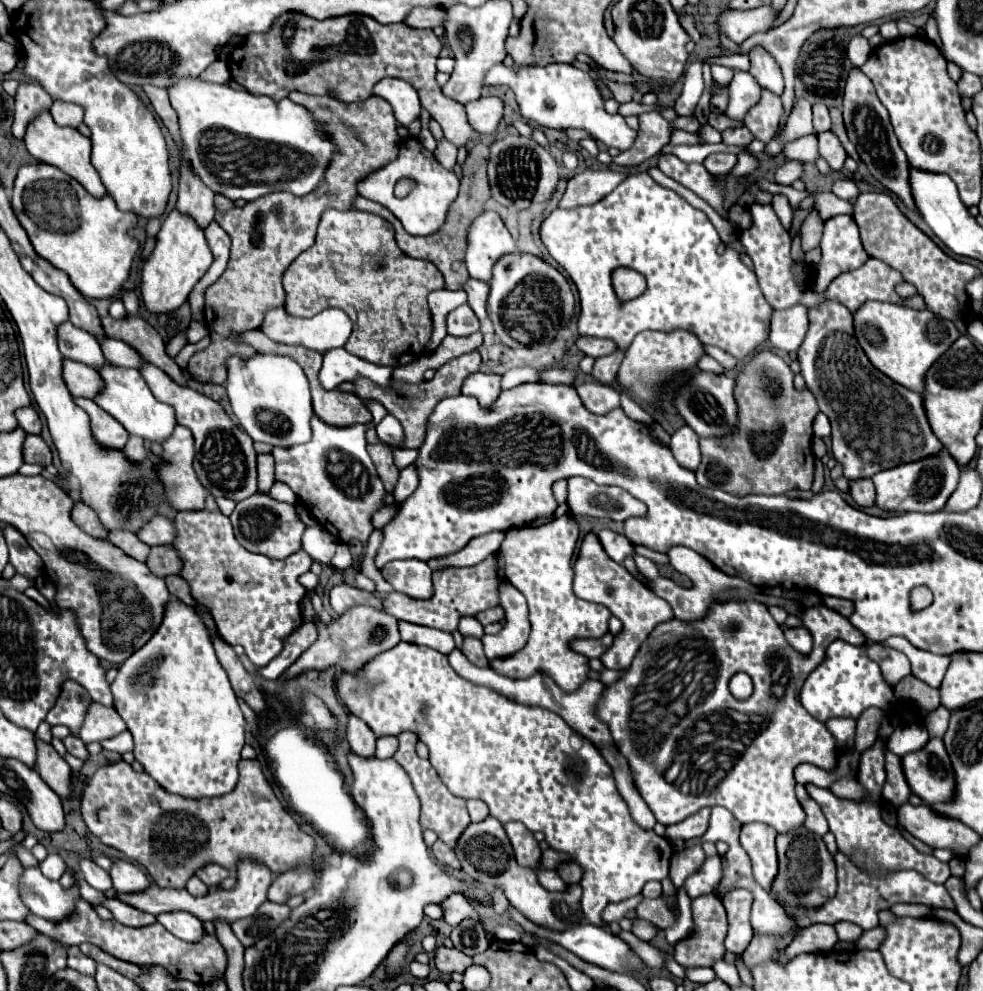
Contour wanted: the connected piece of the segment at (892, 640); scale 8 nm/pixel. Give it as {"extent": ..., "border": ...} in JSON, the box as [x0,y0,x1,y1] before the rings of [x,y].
{"extent":[882,636,950,687],"border":[[[900,636],[888,637],[882,641],[882,645],[888,645],[892,649],[902,651],[910,663],[912,663],[912,675],[920,681],[928,683],[930,687],[940,687],[942,677],[946,673],[946,667],[950,664],[950,656],[934,655],[928,651],[920,651],[914,645],[910,645],[908,639]]]}

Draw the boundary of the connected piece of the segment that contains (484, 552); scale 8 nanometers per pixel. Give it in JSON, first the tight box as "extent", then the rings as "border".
{"extent":[428,531,505,569],"border":[[[493,531],[484,535],[484,537],[476,537],[472,539],[464,549],[460,549],[460,553],[452,553],[450,557],[436,557],[432,561],[428,561],[428,565],[432,569],[442,569],[446,565],[474,565],[484,561],[488,555],[496,553],[500,549],[500,543],[505,538],[502,531]]]}

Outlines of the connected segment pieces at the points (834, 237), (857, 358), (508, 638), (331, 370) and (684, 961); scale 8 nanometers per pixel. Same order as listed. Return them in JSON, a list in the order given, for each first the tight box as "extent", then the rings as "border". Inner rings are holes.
[{"extent":[812,215,868,291],"border":[[[834,215],[826,221],[820,249],[822,261],[812,271],[812,289],[816,291],[824,291],[834,277],[858,269],[868,259],[858,225],[850,215]]]},{"extent":[798,301,940,479],"border":[[[824,301],[816,309],[810,309],[810,329],[806,333],[804,343],[798,349],[798,363],[800,373],[806,381],[808,391],[816,397],[820,411],[830,419],[832,425],[832,453],[836,455],[836,461],[844,469],[844,477],[864,479],[872,477],[878,471],[898,467],[900,463],[918,461],[922,457],[928,457],[932,453],[940,451],[940,441],[932,433],[932,427],[928,425],[928,417],[924,413],[924,399],[920,393],[914,393],[902,385],[894,387],[896,383],[880,373],[866,357],[866,353],[860,349],[860,343],[854,337],[854,317],[844,305],[838,301]]]},{"extent":[482,580,530,659],"border":[[[506,580],[500,583],[500,605],[506,611],[506,623],[502,631],[482,637],[484,653],[488,659],[516,653],[516,649],[522,649],[522,645],[526,645],[530,633],[528,603],[524,595]]]},{"extent":[318,349,392,389],"border":[[[334,349],[324,355],[322,369],[318,373],[318,381],[324,389],[334,389],[344,379],[372,379],[372,383],[382,385],[382,389],[390,387],[390,375],[392,369],[378,367],[372,363],[366,363],[354,355],[350,355],[344,349]]]},{"extent":[672,893,728,967],"border":[[[712,893],[700,895],[692,901],[692,919],[694,919],[692,937],[686,937],[684,941],[678,941],[674,945],[674,953],[672,953],[674,961],[678,961],[684,967],[712,967],[726,953],[724,946],[724,939],[728,931],[726,911],[716,895]]]}]

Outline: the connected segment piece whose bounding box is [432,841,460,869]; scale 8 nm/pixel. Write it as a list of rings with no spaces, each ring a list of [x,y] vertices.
[[[436,841],[436,843],[432,845],[432,855],[434,855],[440,863],[444,863],[444,865],[448,865],[448,867],[454,867],[454,869],[460,867],[460,865],[458,865],[458,859],[456,859],[456,855],[454,855],[454,851],[452,851],[452,847],[448,847],[444,841]]]

